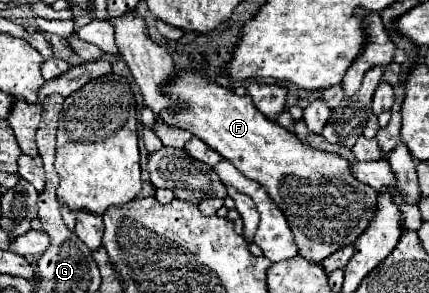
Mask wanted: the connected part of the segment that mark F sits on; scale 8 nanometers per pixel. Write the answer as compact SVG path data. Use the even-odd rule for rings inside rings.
M191 71L177 73L163 91L175 101L185 101L189 109L177 115L173 115L173 111L163 111L161 117L169 125L191 131L223 159L229 159L245 177L261 183L287 217L299 253L305 259L323 261L337 249L353 245L371 223L379 193L353 177L351 163L339 153L321 151L299 141L297 135L267 119L253 105L249 95L241 97L231 93L231 89Z

